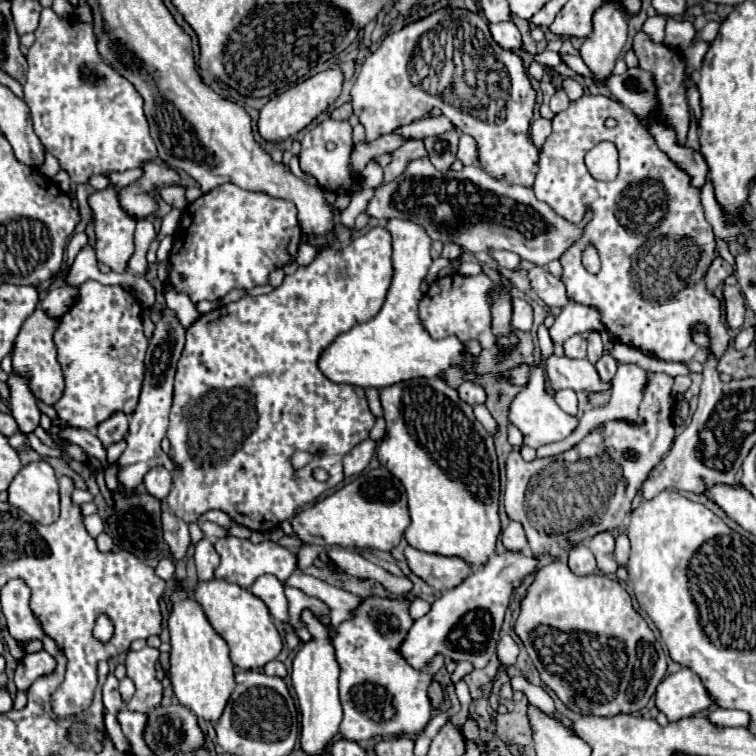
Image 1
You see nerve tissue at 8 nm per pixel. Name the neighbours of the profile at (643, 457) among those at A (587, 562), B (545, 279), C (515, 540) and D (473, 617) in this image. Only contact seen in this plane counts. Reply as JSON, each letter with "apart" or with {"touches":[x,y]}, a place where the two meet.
{"A":{"touches":[573,546]},"B":"apart","C":{"touches":[524,531]},"D":{"touches":[532,552]}}

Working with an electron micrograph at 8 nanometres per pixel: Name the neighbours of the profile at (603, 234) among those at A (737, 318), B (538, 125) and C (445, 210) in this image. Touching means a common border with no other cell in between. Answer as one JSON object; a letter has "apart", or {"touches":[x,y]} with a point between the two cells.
{"A":{"touches":[723,321]},"B":{"touches":[548,135]},"C":{"touches":[552,208]}}

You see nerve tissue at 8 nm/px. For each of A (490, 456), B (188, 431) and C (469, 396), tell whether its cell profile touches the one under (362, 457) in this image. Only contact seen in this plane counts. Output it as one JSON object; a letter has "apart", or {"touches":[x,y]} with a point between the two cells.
{"A":{"touches":[375,450]},"B":{"touches":[346,453]},"C":"apart"}

